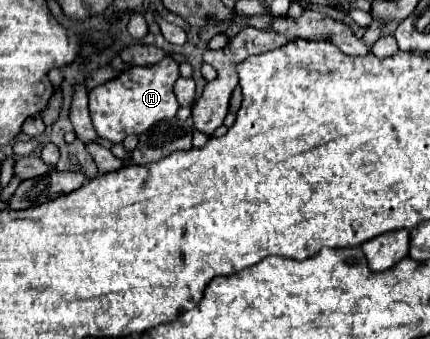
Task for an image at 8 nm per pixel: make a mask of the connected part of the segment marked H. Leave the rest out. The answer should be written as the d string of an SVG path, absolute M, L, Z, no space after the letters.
M163 57L159 63L149 67L129 67L119 77L97 85L89 91L89 111L93 127L101 139L121 143L129 135L141 135L153 123L161 119L173 119L179 103L173 93L173 83L179 77L179 63L171 57Z

